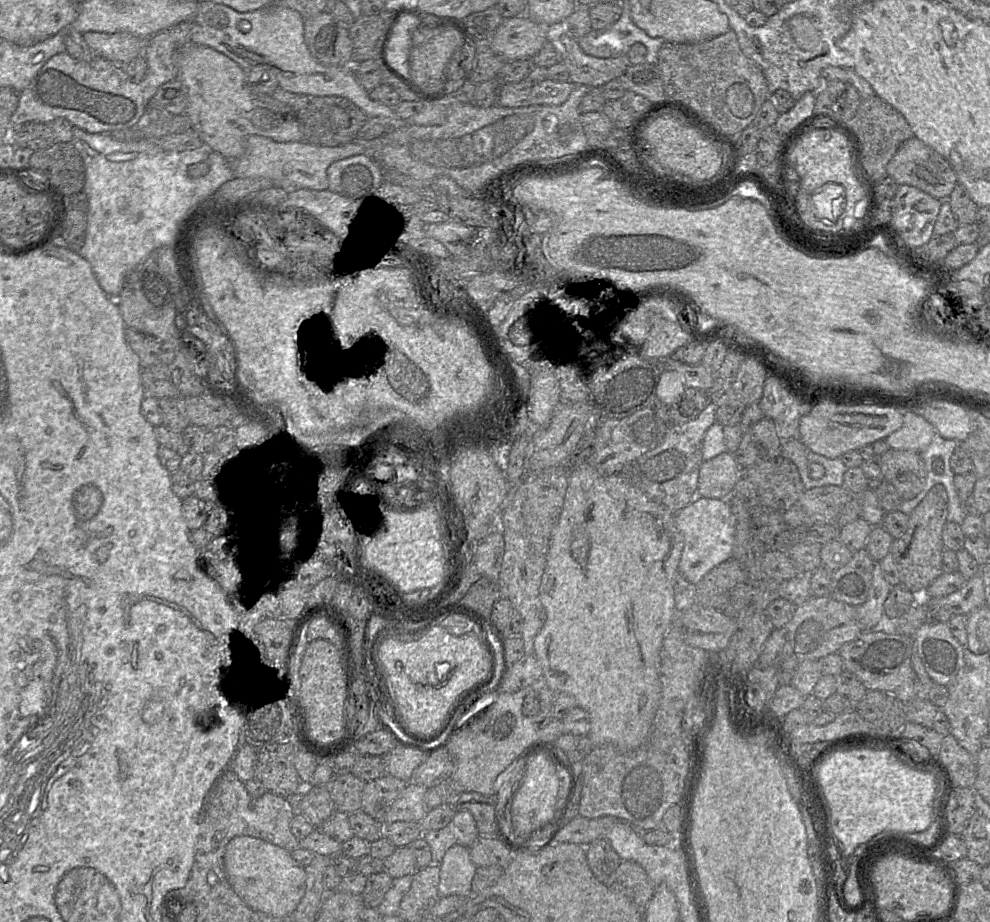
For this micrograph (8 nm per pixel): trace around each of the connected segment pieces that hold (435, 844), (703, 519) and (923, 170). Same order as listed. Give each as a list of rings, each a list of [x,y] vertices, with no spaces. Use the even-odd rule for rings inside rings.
[[[466,810],[457,811],[448,825],[437,830],[423,833],[422,837],[429,844],[433,863],[441,862],[446,851],[454,845],[470,847],[479,837],[475,820]]]
[[[696,497],[689,505],[674,514],[674,524],[681,533],[684,548],[678,571],[692,584],[698,584],[716,566],[733,557],[736,520],[728,501]]]
[[[917,137],[901,144],[886,166],[887,175],[899,185],[914,186],[939,200],[947,200],[957,184],[957,176],[950,163]]]

